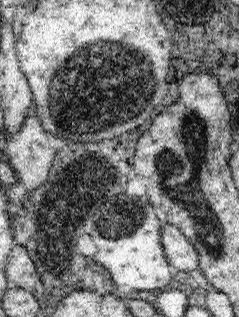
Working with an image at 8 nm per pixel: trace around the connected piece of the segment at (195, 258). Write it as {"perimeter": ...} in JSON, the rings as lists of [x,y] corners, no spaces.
{"perimeter":[[[162,225],[162,246],[174,271],[188,274],[190,270],[199,270],[199,253],[179,228]]]}

